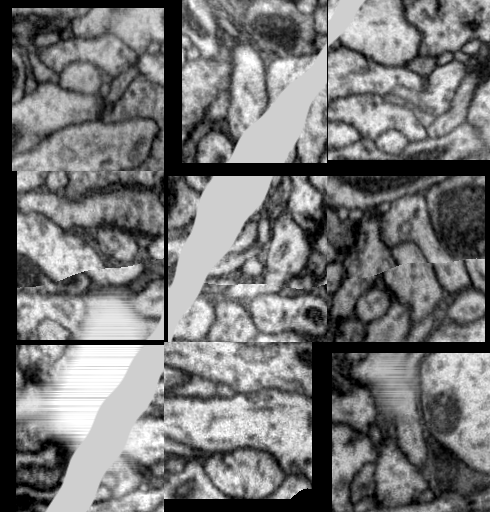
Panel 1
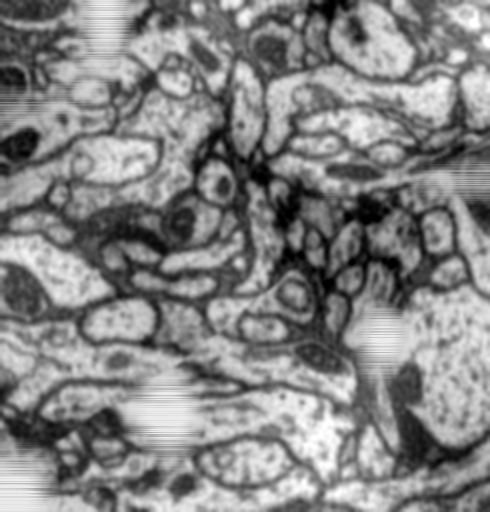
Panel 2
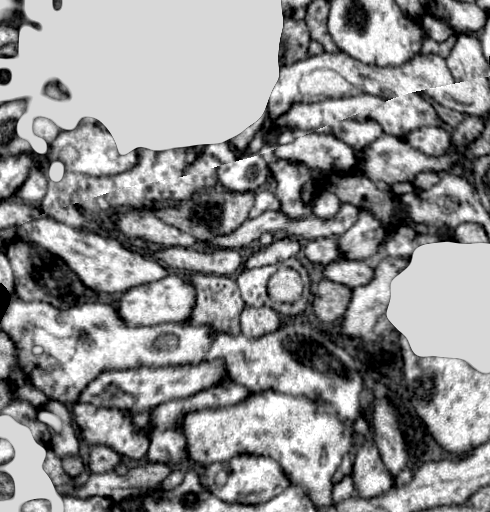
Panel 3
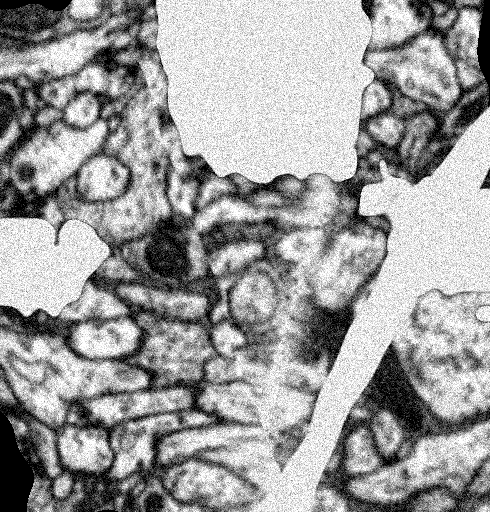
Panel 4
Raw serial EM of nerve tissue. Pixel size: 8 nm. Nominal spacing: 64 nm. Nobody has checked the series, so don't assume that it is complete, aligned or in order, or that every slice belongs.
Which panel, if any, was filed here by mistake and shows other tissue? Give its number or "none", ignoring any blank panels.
none

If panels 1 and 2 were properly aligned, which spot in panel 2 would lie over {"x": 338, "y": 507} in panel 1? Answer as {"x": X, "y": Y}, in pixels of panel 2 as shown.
{"x": 326, "y": 472}

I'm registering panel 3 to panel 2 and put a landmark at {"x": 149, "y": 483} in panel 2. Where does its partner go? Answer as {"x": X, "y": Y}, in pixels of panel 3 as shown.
{"x": 151, "y": 498}

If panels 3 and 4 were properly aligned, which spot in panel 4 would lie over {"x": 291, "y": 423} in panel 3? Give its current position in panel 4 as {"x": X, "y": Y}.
{"x": 257, "y": 446}

